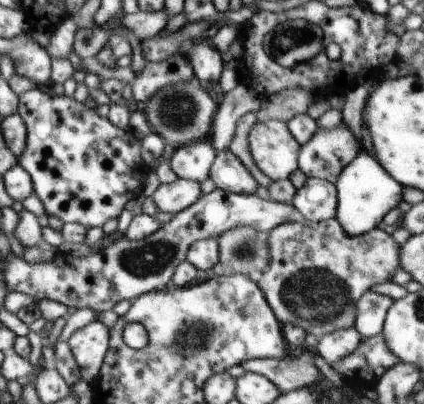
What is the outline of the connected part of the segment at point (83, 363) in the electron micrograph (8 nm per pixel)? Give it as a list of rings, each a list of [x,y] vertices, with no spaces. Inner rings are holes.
[[[98,320],[75,331],[68,339],[81,378],[92,384],[98,378],[101,365],[109,348],[109,327]]]

